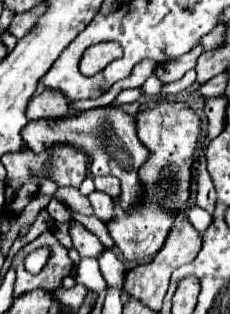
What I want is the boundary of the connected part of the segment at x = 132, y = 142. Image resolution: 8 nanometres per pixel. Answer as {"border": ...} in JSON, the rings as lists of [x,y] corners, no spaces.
{"border":[[[109,104],[99,106],[91,110],[83,110],[75,116],[65,118],[43,118],[43,120],[31,120],[23,128],[23,142],[29,150],[35,150],[37,154],[55,148],[55,146],[73,146],[77,150],[83,150],[91,158],[91,170],[99,172],[99,176],[111,174],[121,180],[121,200],[123,206],[133,206],[139,200],[139,178],[137,170],[147,160],[147,148],[141,146],[137,134],[135,134],[135,118],[127,114],[121,106]]]}

